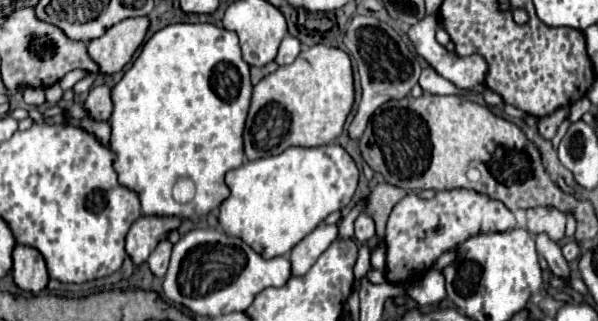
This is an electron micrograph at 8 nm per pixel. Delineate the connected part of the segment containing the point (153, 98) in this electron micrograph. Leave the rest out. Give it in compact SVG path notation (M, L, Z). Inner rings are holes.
M168 24L152 34L134 64L112 88L114 112L110 116L110 148L116 152L114 168L118 180L140 194L142 214L180 218L192 218L194 214L206 216L228 198L224 176L244 162L242 132L250 96L250 66L242 58L238 36L230 30L214 24ZM178 178L190 178L196 184L196 194L188 204L178 204L172 198L172 188Z

